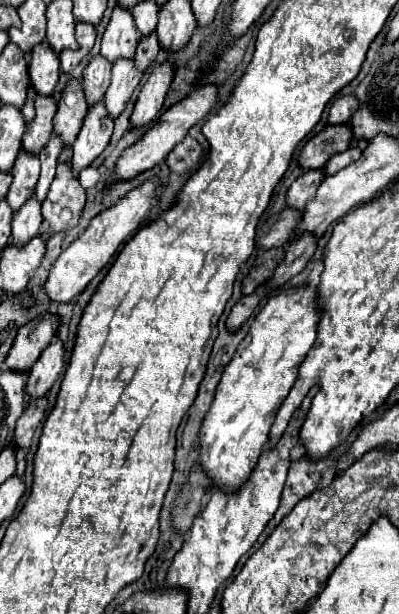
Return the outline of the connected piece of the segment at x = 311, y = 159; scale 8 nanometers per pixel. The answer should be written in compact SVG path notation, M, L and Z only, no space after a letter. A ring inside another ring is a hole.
M327 125L323 127L317 135L313 135L299 157L299 163L305 169L317 169L317 167L325 167L327 159L331 159L331 155L345 151L353 141L351 135L351 125Z

